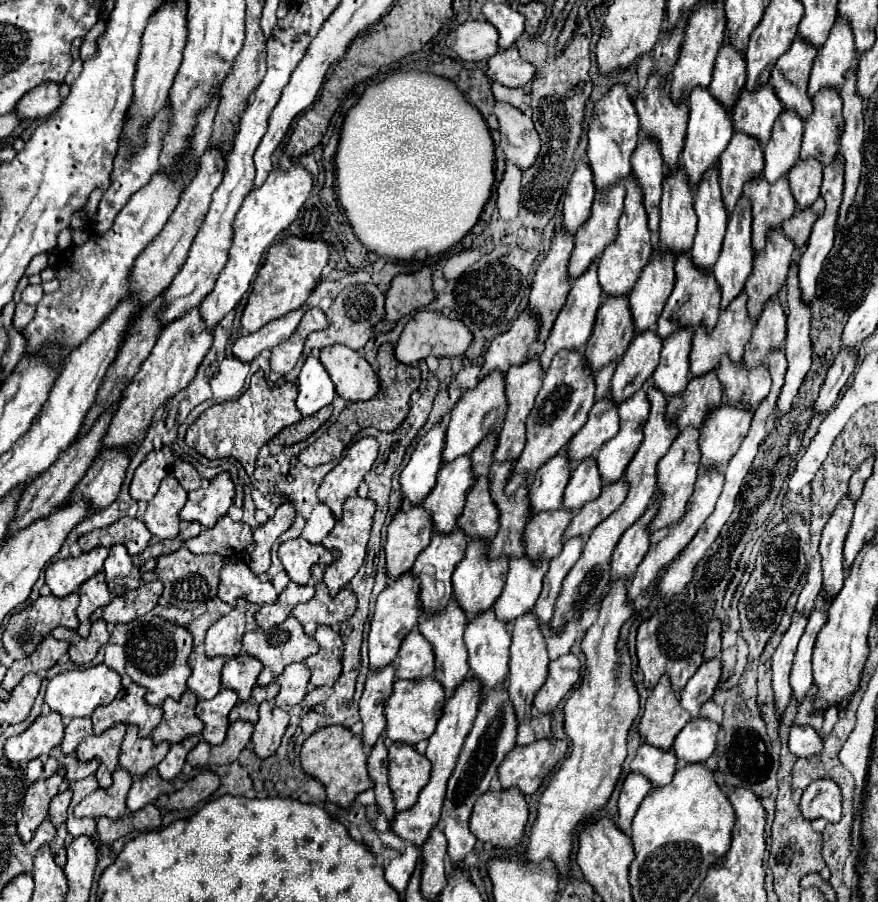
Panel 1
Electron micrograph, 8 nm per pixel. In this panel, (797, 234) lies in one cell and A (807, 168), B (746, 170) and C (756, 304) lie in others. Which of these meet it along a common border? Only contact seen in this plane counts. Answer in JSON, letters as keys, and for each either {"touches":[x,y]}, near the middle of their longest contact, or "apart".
{"A":{"touches":[811,205]},"B":"apart","C":{"touches":[789,239]}}

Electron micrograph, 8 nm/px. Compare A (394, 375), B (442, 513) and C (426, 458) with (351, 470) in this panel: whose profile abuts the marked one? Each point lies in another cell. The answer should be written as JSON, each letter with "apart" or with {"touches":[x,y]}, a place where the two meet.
{"A":{"touches":[346,449]},"B":"apart","C":"apart"}

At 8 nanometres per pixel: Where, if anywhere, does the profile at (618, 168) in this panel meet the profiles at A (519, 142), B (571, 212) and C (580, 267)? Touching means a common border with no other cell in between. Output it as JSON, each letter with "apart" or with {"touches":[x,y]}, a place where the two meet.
{"A":"apart","B":{"touches":[592,175]},"C":{"touches":[612,186]}}

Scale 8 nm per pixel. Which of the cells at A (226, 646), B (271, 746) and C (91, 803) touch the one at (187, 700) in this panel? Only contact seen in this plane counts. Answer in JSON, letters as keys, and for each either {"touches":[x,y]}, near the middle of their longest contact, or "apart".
{"A":"apart","B":"apart","C":"apart"}

